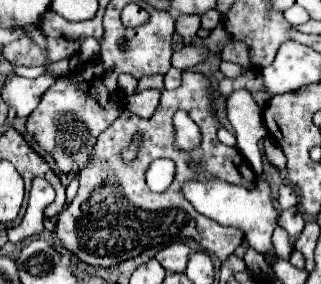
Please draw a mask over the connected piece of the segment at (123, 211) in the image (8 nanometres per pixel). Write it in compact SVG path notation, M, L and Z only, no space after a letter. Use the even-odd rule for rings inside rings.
M183 72L181 76L181 86L175 88L175 90L163 90L161 92L161 102L155 110L155 114L151 118L141 118L137 114L131 114L129 110L123 110L121 116L105 130L99 134L97 142L95 142L95 148L89 150L89 164L79 172L79 178L81 178L81 184L79 184L79 192L75 196L75 200L71 204L65 206L65 210L59 214L59 222L57 222L57 238L75 254L79 256L83 262L91 264L91 266L115 266L123 260L129 260L137 254L141 254L145 250L145 246L167 246L171 242L183 242L187 238L193 238L205 252L217 256L219 260L225 260L241 242L243 242L243 232L239 232L239 228L223 228L221 224L215 224L215 220L211 218L205 218L203 214L199 214L179 192L181 184L189 178L213 178L213 176L219 176L227 182L233 182L233 184L243 184L243 186L253 186L255 184L255 172L251 168L251 164L241 156L241 152L237 148L231 148L231 146L225 146L217 140L217 130L219 130L219 122L217 118L213 116L213 108L211 108L211 88L209 88L209 80L203 76L203 74L195 74L195 72ZM177 110L185 110L193 122L201 128L201 134L203 134L203 142L199 146L199 150L195 152L175 152L171 148L173 144L173 124L171 124L171 116L177 112ZM139 138L139 148L137 148L137 156L135 160L131 160L129 164L123 160L123 150L127 146L131 146L135 140ZM189 156L197 156L201 162L203 162L203 168L201 168L201 162L199 162L199 168L197 170L191 170L191 162L197 162L197 160L189 160ZM155 158L169 158L175 162L177 166L177 172L175 172L175 180L173 184L161 192L161 194L155 194L147 188L145 184L145 170L147 166L155 160Z

